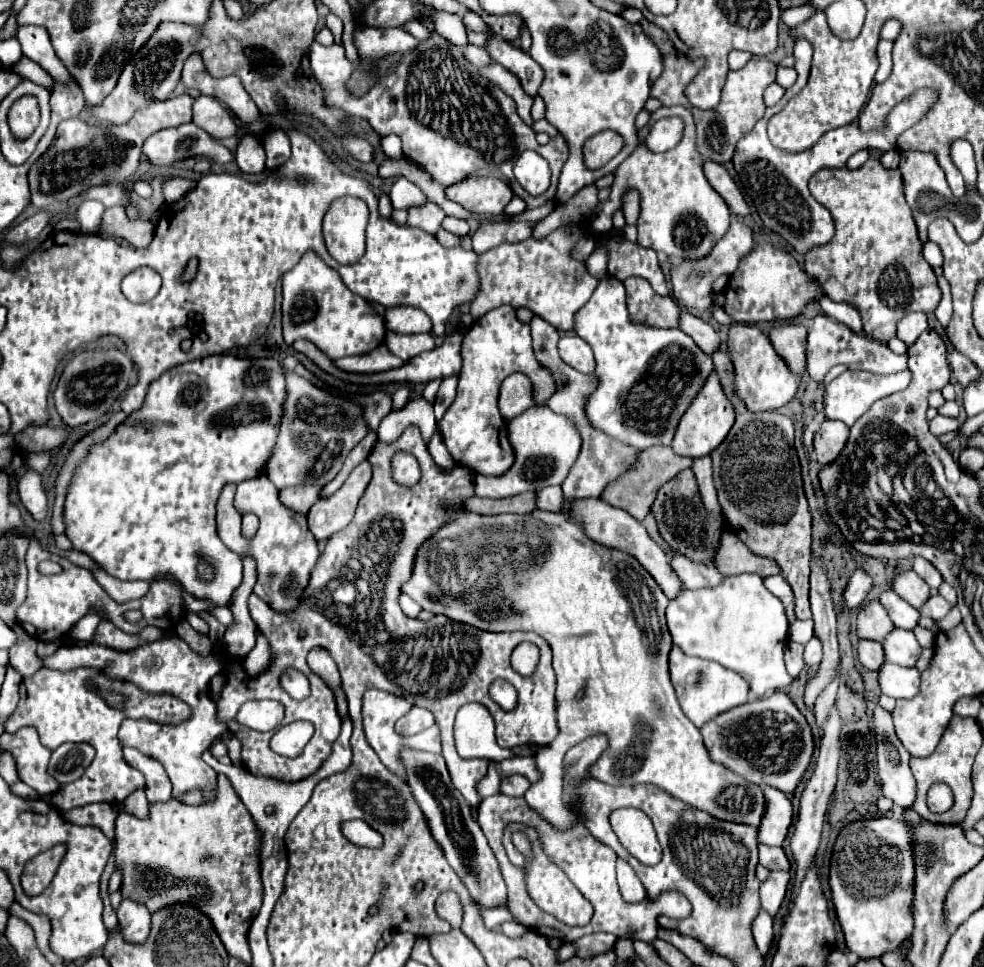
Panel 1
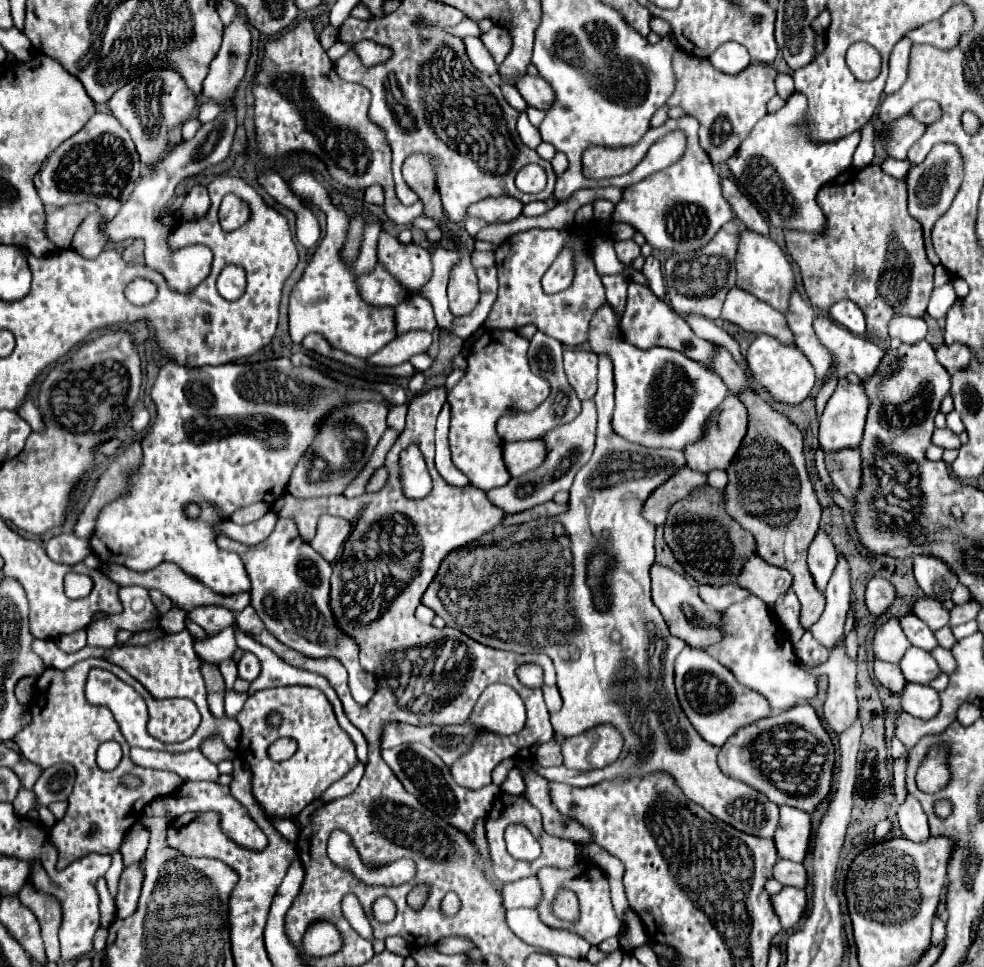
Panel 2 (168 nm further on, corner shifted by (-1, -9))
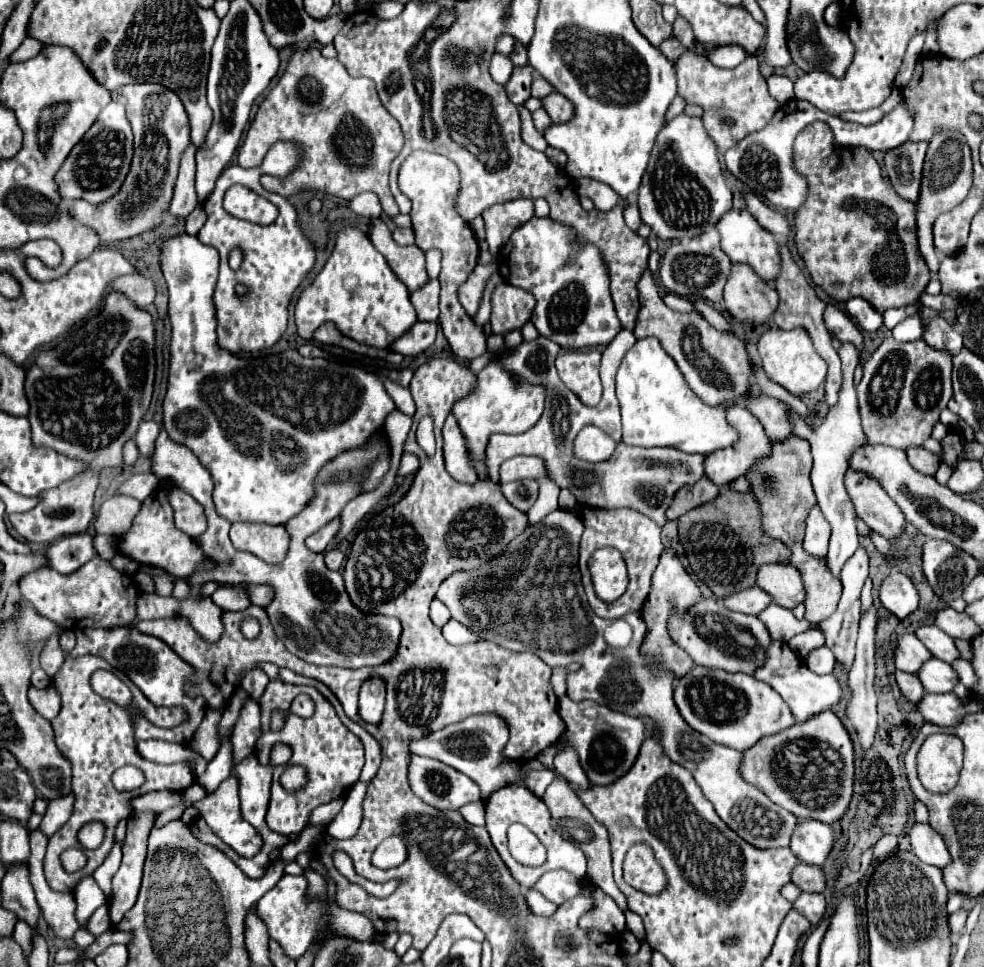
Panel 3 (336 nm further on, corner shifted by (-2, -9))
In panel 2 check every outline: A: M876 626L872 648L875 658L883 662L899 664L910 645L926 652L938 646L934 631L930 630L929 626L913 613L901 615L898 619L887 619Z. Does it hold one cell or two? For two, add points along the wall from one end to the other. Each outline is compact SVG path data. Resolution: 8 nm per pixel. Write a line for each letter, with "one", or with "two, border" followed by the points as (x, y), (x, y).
A: two, border (898, 619), (901, 630), (911, 644)

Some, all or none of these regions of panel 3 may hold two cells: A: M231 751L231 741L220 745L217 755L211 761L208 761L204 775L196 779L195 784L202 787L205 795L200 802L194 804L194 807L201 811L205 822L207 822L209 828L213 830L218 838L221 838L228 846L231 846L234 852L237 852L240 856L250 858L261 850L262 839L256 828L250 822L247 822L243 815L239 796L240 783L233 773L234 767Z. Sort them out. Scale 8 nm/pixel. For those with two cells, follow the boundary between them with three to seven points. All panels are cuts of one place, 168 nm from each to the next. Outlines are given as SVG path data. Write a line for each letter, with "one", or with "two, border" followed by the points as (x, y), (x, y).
A: two, border (232, 771), (216, 787), (215, 791), (205, 794)

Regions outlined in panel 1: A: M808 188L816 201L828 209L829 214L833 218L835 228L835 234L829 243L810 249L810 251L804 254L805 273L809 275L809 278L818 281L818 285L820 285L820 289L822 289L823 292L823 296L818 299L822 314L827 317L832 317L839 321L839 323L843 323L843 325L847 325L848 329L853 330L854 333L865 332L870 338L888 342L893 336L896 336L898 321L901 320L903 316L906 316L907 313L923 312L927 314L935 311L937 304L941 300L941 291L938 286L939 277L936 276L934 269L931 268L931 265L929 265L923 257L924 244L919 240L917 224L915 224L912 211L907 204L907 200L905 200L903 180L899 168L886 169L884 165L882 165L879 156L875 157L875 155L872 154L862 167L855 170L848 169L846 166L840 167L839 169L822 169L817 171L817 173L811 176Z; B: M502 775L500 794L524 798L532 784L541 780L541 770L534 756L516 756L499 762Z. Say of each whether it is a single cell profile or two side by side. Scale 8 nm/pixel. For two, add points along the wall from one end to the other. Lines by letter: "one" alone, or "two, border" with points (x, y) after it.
A: two, border (823, 296), (828, 296), (835, 301), (850, 302), (858, 311), (862, 331)
B: two, border (502, 778), (512, 774), (522, 774), (531, 784)

